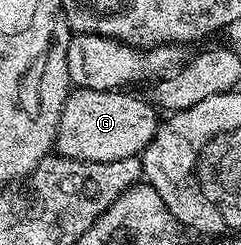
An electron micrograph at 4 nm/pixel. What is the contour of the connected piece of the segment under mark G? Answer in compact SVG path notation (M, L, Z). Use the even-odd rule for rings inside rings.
M71 89L58 125L57 153L64 158L89 162L139 157L156 136L160 114L145 97L137 98L130 93L134 92Z

